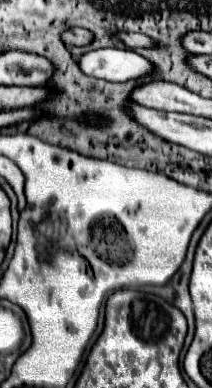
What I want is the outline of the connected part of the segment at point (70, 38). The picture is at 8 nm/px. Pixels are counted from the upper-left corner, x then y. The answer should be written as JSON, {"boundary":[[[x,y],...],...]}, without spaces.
{"boundary":[[[70,28],[60,38],[66,46],[86,46],[86,44],[92,42],[94,34],[90,30],[84,30],[84,28]]]}

